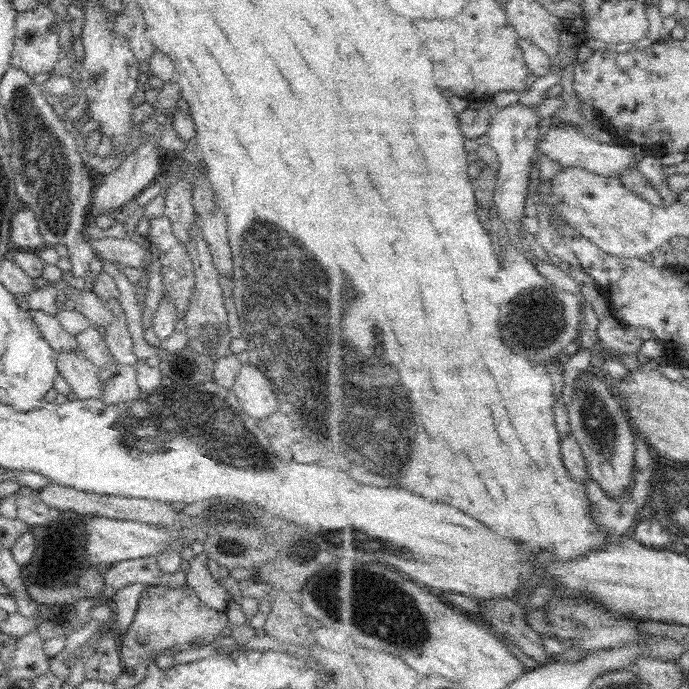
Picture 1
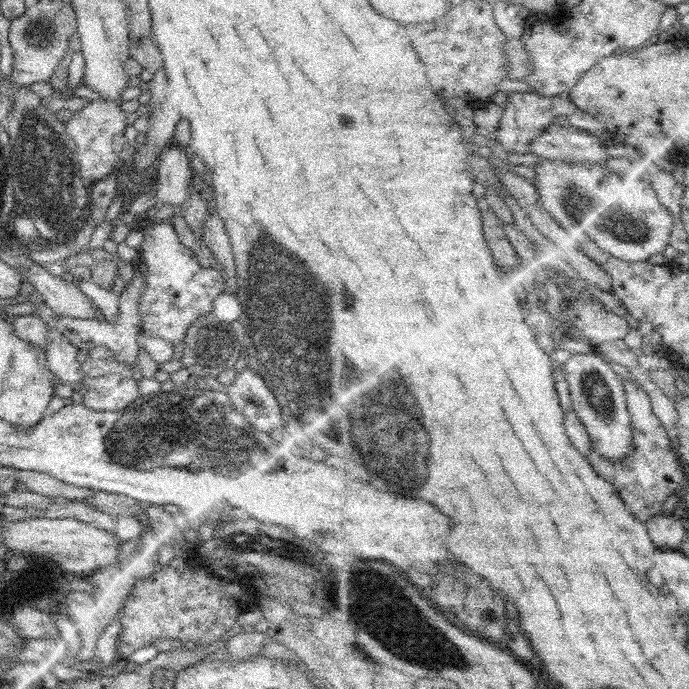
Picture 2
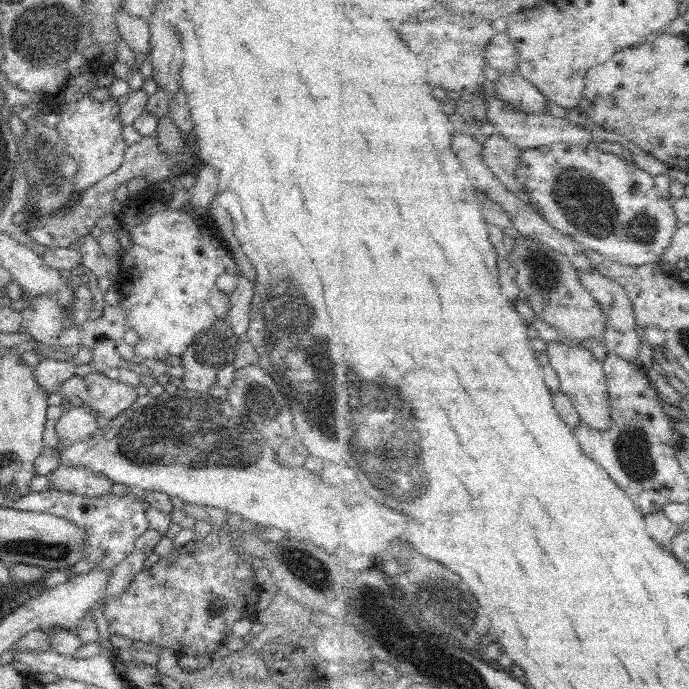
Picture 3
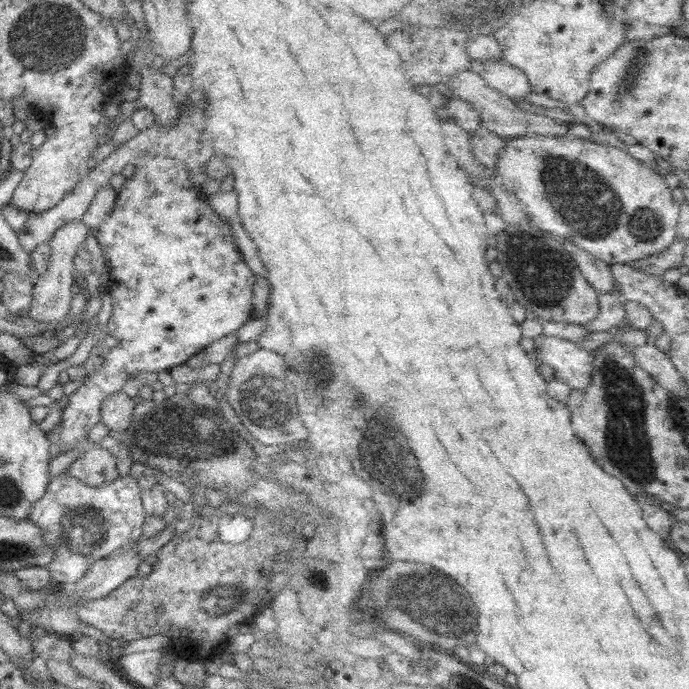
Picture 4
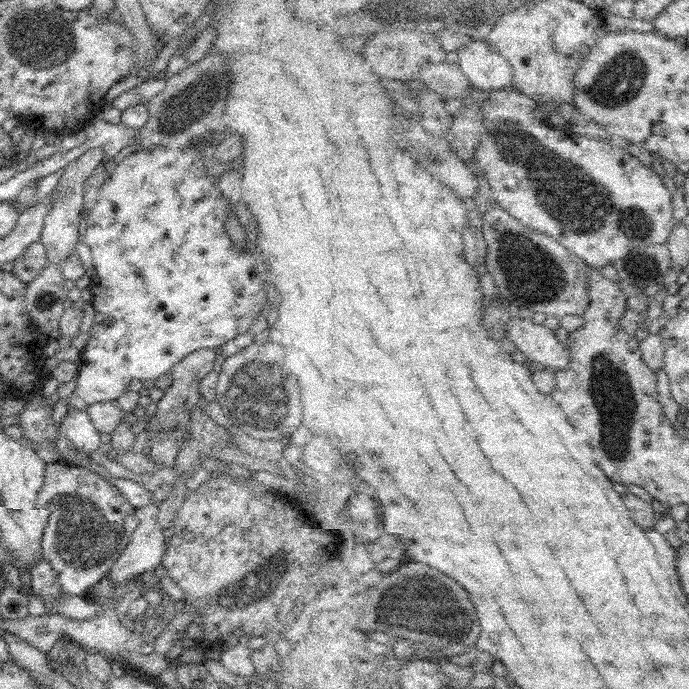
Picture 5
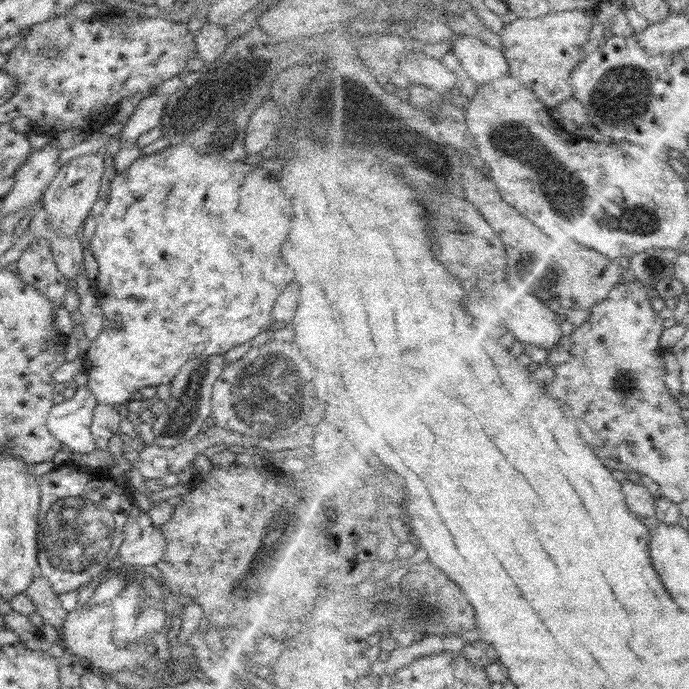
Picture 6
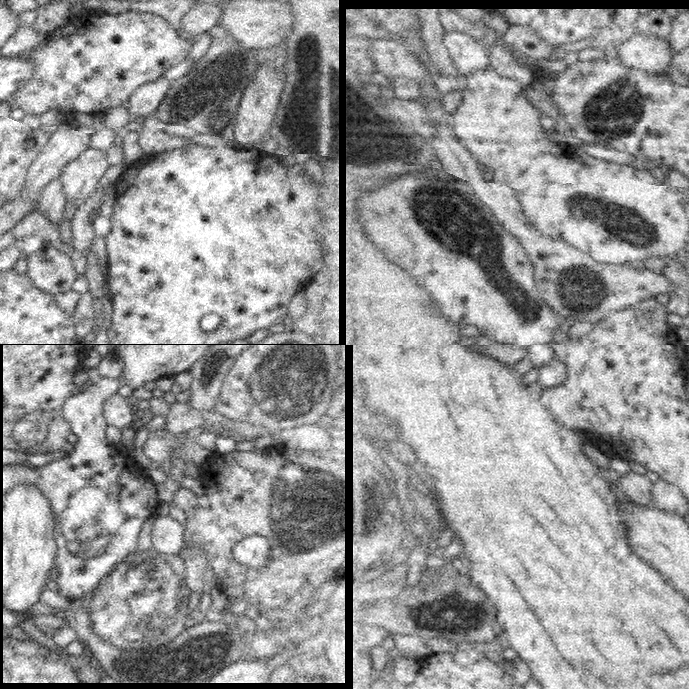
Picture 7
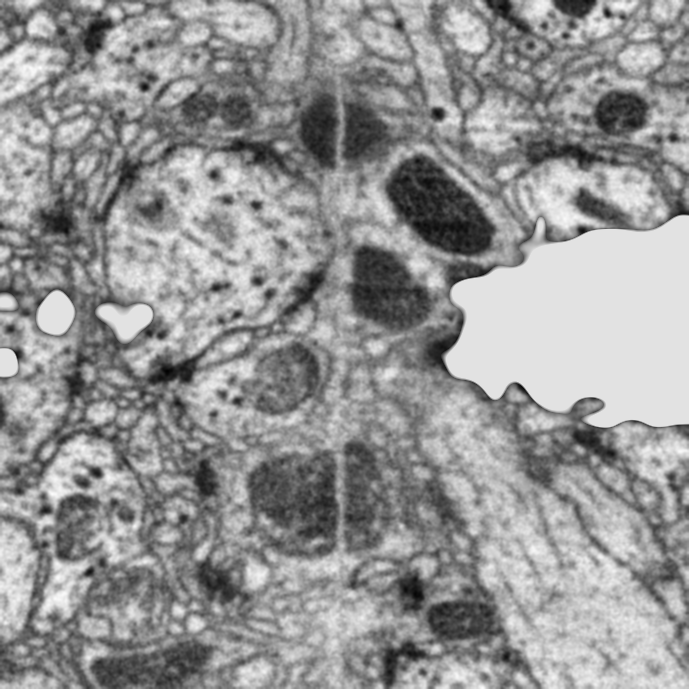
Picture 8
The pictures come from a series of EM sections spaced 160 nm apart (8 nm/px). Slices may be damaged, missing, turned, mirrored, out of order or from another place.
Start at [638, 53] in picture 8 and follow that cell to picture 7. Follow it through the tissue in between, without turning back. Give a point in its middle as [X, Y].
[644, 52]

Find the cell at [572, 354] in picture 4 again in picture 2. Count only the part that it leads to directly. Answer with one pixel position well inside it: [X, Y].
[599, 397]

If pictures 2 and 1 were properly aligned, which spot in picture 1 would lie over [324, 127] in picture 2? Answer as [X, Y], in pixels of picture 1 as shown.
[322, 122]

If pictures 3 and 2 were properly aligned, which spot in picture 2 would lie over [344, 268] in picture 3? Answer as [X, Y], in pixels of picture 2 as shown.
[340, 271]

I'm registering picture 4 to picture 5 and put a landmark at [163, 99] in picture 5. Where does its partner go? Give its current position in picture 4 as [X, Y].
[172, 99]

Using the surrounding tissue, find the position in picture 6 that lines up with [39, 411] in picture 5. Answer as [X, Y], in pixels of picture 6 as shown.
[45, 415]

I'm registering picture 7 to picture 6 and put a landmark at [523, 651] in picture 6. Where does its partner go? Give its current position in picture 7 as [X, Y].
[537, 655]

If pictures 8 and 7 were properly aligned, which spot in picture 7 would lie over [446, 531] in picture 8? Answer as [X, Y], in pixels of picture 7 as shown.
[463, 531]

